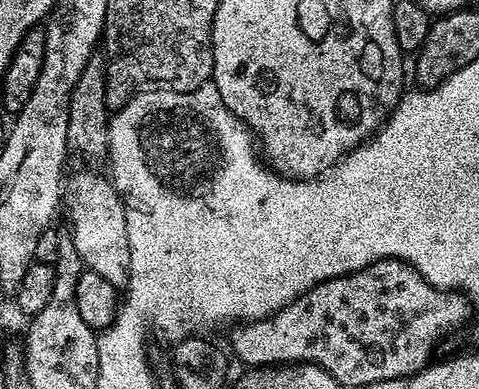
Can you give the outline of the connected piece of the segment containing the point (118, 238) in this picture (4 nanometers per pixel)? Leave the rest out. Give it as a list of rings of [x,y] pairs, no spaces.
[[[78,170],[72,174],[64,182],[64,214],[66,210],[70,221],[68,237],[74,241],[85,269],[104,276],[118,291],[125,291],[130,280],[132,252],[128,248],[128,220],[122,195],[105,173]]]

